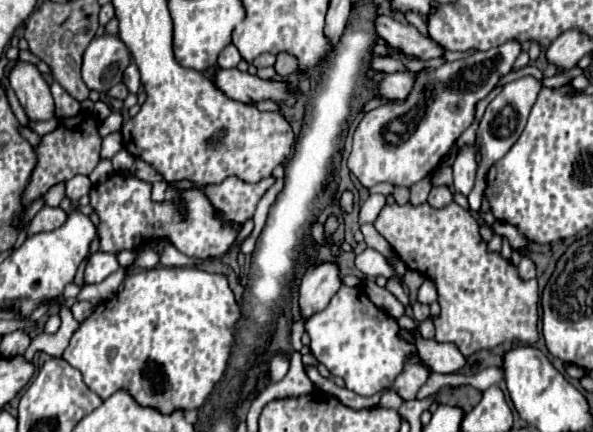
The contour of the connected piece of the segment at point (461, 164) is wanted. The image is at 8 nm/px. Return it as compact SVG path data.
M466 144L460 148L456 162L454 162L454 188L456 192L468 196L474 180L476 180L476 170L478 170L478 162L476 162L476 144Z

